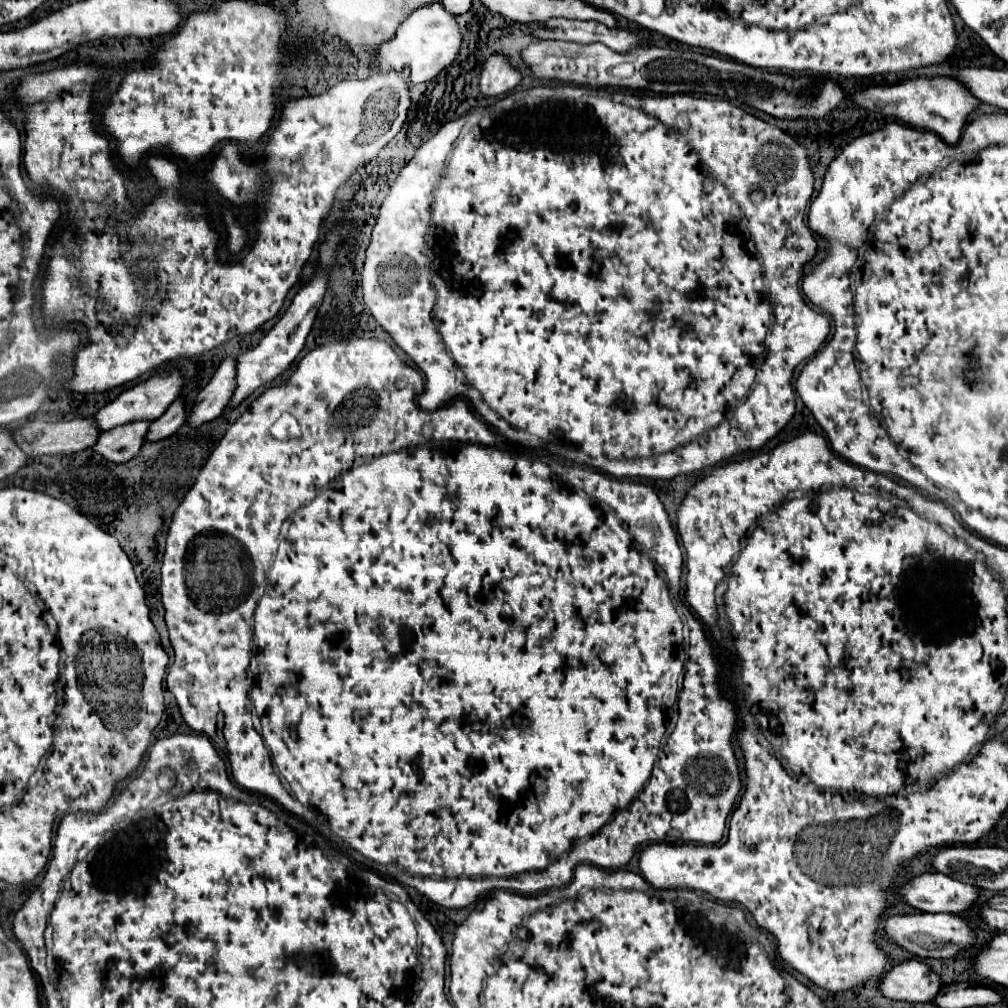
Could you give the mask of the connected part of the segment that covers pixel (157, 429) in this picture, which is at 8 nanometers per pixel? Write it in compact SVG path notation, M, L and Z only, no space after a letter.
M176 399L162 417L158 417L156 421L152 421L150 431L146 441L160 441L166 437L172 437L184 423L188 417L188 409L186 409L186 401L184 399Z

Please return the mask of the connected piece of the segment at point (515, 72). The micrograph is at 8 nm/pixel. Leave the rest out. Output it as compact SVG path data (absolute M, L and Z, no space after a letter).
M492 53L480 75L480 91L486 97L500 97L516 89L522 81L522 71L516 67L508 55L504 53Z

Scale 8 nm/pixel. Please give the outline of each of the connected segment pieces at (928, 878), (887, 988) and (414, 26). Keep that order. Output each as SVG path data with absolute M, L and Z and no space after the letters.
M942 873L914 877L900 891L900 899L926 913L964 913L980 897L980 889Z
M918 959L894 965L886 977L878 983L880 991L894 1001L908 1003L932 1003L944 987L940 975L936 975L926 963Z
M432 3L426 5L422 9L416 9L400 27L398 33L392 41L386 41L384 45L378 47L378 57L374 59L374 71L388 71L388 69L402 69L404 65L410 67L410 85L416 83L424 83L434 79L442 69L450 67L456 57L460 55L460 47L462 47L462 33L460 33L460 25L456 21L456 15L446 11L446 7L442 3Z

